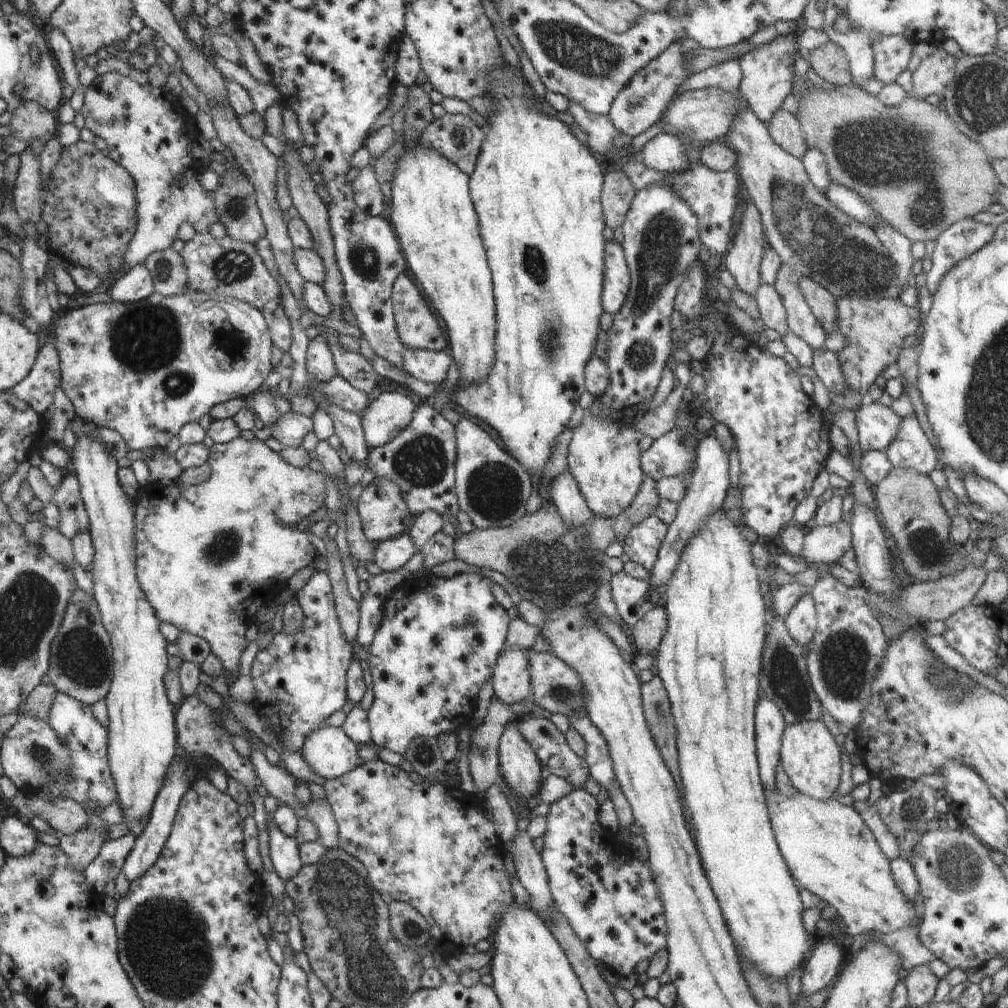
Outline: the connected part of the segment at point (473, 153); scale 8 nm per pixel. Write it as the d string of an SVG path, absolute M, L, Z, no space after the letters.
M446 113L435 118L418 143L441 152L468 176L474 172L484 133L468 115Z

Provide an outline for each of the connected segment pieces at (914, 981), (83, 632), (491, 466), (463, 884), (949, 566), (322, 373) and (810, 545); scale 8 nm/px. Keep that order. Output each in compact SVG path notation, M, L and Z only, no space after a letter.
M928 963L910 969L903 980L907 988L908 1006L921 1007L930 1003L939 980Z
M80 588L68 601L62 624L51 642L50 654L47 674L57 691L88 706L106 698L113 675L113 648L97 602Z
M462 418L460 423L455 426L455 433L457 436L455 487L459 510L467 514L476 529L502 529L512 526L526 515L526 501L530 498L533 488L529 474L514 457L500 449L484 426L474 423L472 419Z
M380 759L367 761L365 764L358 764L352 771L348 771L336 777L328 779L323 785L325 788L325 799L329 802L335 814L339 828L338 848L357 858L367 870L372 886L381 894L382 900L388 904L390 901L404 901L411 904L427 920L429 926L430 948L443 950L446 956L453 954L453 951L462 951L466 946L475 945L479 940L490 940L493 935L493 928L497 920L505 911L507 906L515 902L512 888L510 887L509 874L504 867L504 856L502 842L495 832L495 824L482 811L483 800L478 794L470 794L460 789L460 786L448 783L430 784L424 782L413 782L408 773L399 766L385 763Z
M892 467L875 489L877 512L887 533L891 533L891 549L896 550L894 562L897 563L896 560L901 558L912 578L925 583L953 575L957 570L970 565L982 567L986 553L974 545L963 547L950 542L951 518L929 475L913 468Z
M322 335L309 341L306 352L306 370L307 373L316 375L324 383L338 375L332 351L328 341Z
M846 521L817 525L805 530L805 541L798 560L815 565L836 563L846 550L852 547L851 526Z

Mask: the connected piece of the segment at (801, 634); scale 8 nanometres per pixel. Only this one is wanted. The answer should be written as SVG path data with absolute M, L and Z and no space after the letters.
M810 592L796 603L783 621L800 648L813 640L816 632L816 609Z

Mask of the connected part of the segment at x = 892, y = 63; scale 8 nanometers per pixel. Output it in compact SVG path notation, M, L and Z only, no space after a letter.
M879 35L873 42L874 79L884 85L894 83L911 59L914 41L898 35Z

